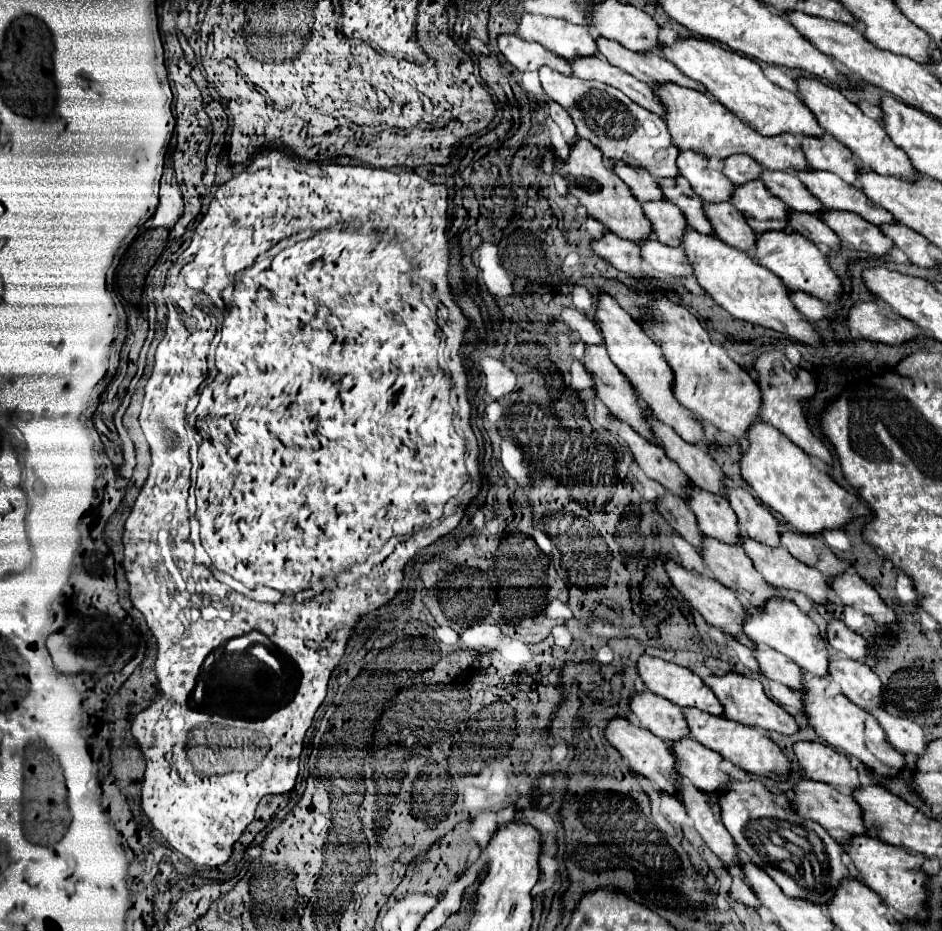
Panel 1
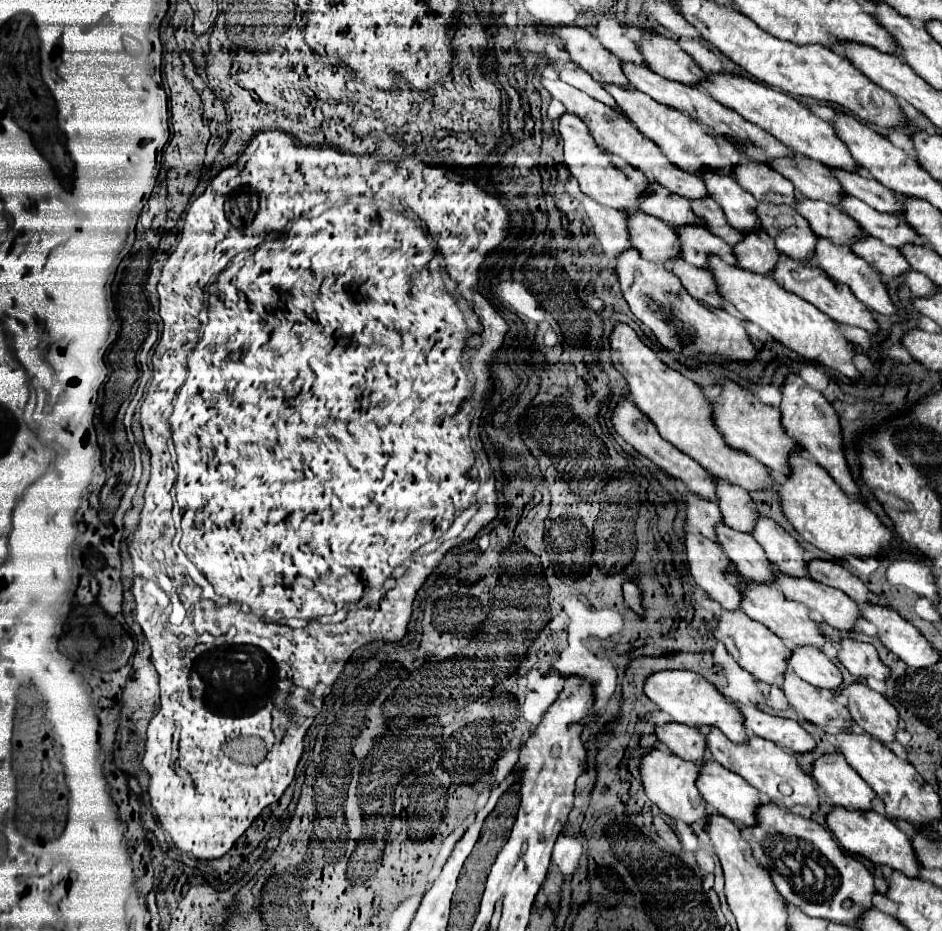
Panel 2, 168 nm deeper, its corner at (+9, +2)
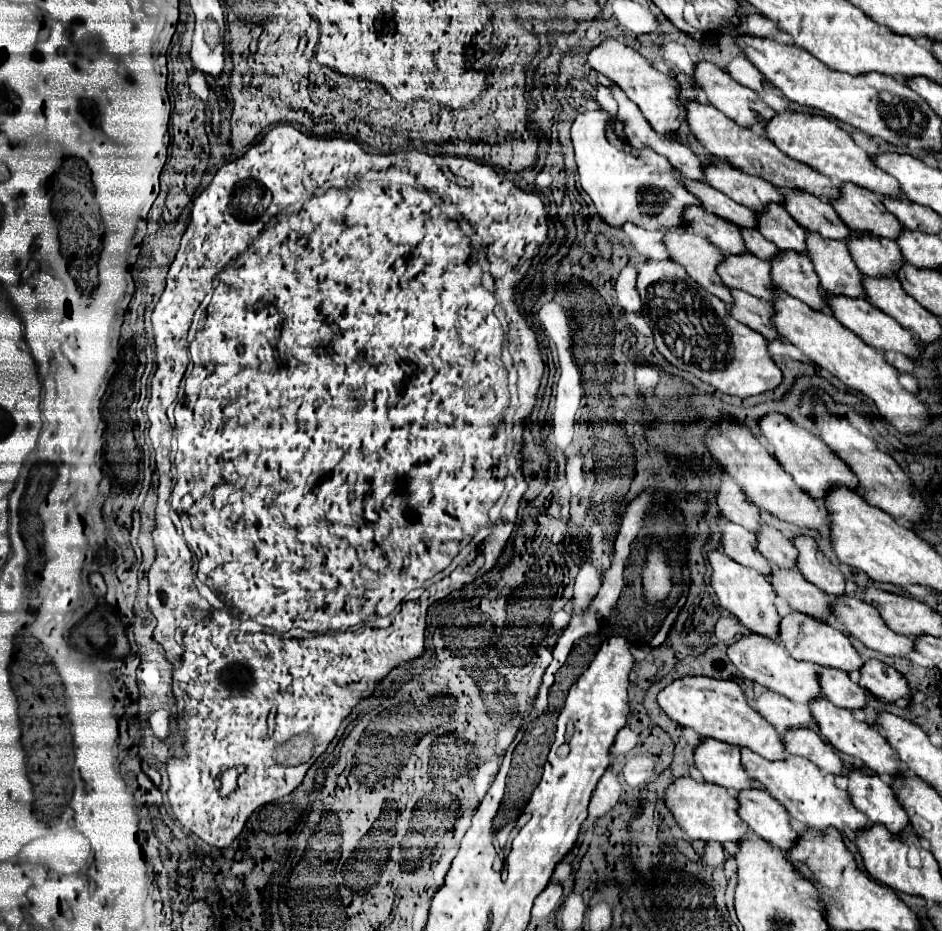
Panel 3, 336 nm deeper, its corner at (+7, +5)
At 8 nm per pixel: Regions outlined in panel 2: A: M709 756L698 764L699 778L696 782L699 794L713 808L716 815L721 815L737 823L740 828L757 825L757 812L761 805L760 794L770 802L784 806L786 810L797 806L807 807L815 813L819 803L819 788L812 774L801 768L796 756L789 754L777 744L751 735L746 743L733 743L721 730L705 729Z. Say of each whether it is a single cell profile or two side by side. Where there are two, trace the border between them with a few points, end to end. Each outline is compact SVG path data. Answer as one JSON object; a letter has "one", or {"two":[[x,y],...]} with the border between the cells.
{"A":{"two":[[708,756],[744,778],[760,793]]}}

